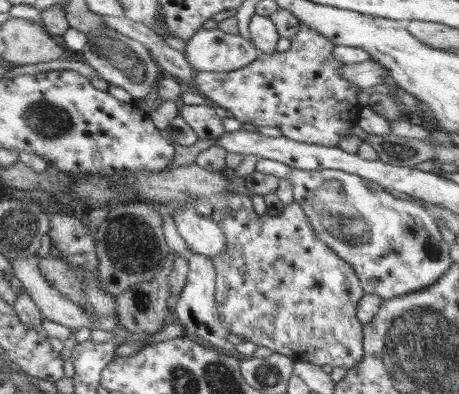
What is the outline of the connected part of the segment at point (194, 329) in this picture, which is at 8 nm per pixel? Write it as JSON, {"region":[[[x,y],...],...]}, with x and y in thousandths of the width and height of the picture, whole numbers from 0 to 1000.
{"region":[[[416,642],[410,670],[407,713],[383,756],[383,777],[379,777],[383,807],[401,832],[401,850],[418,853],[451,878],[525,909],[527,904],[514,888],[514,878],[495,865],[499,843],[484,827],[479,797],[471,787],[471,761],[466,756],[466,744],[471,744],[471,685],[466,685],[460,660],[440,645]]]}

